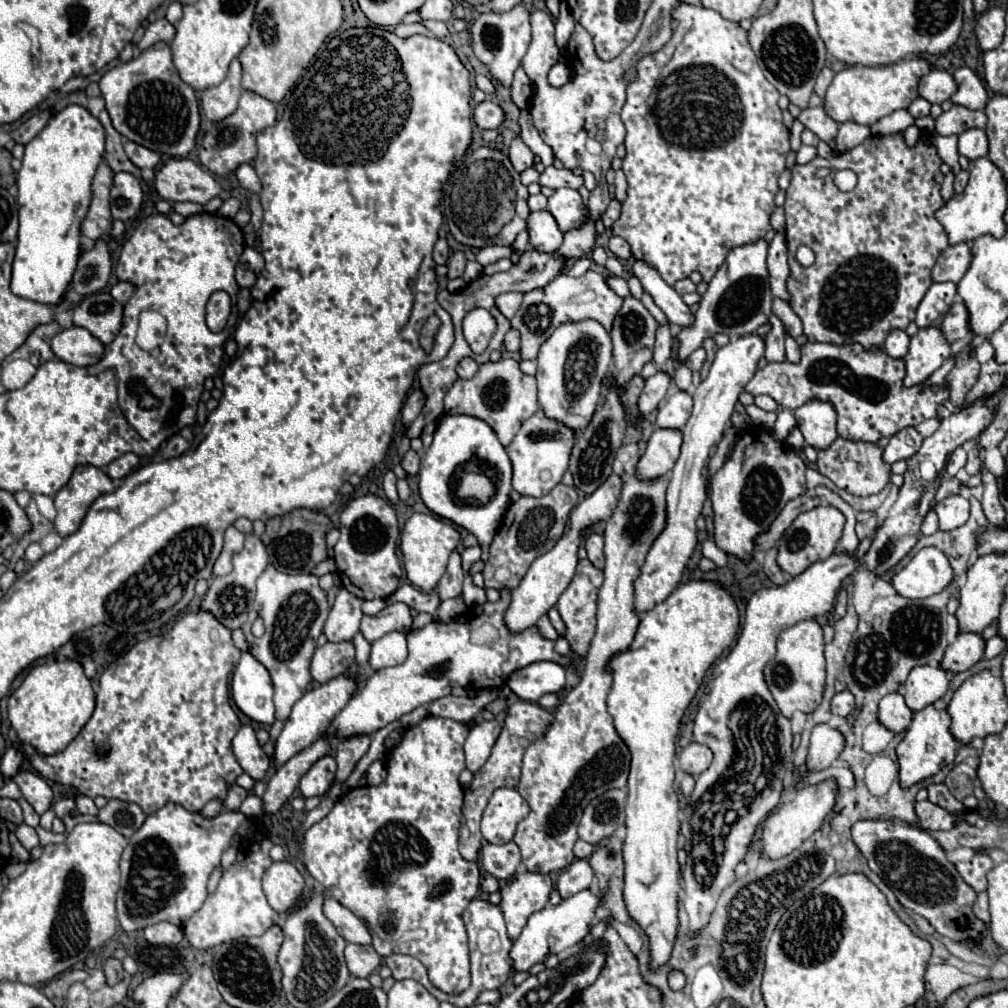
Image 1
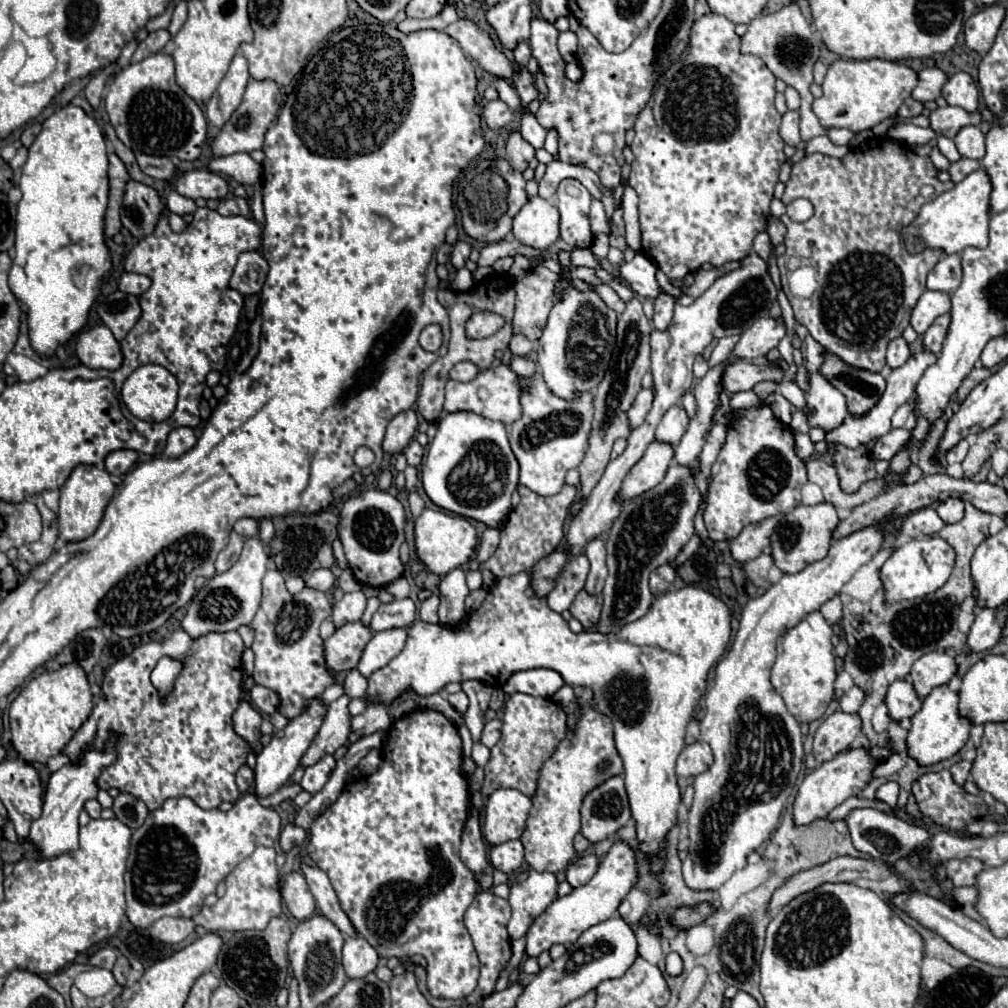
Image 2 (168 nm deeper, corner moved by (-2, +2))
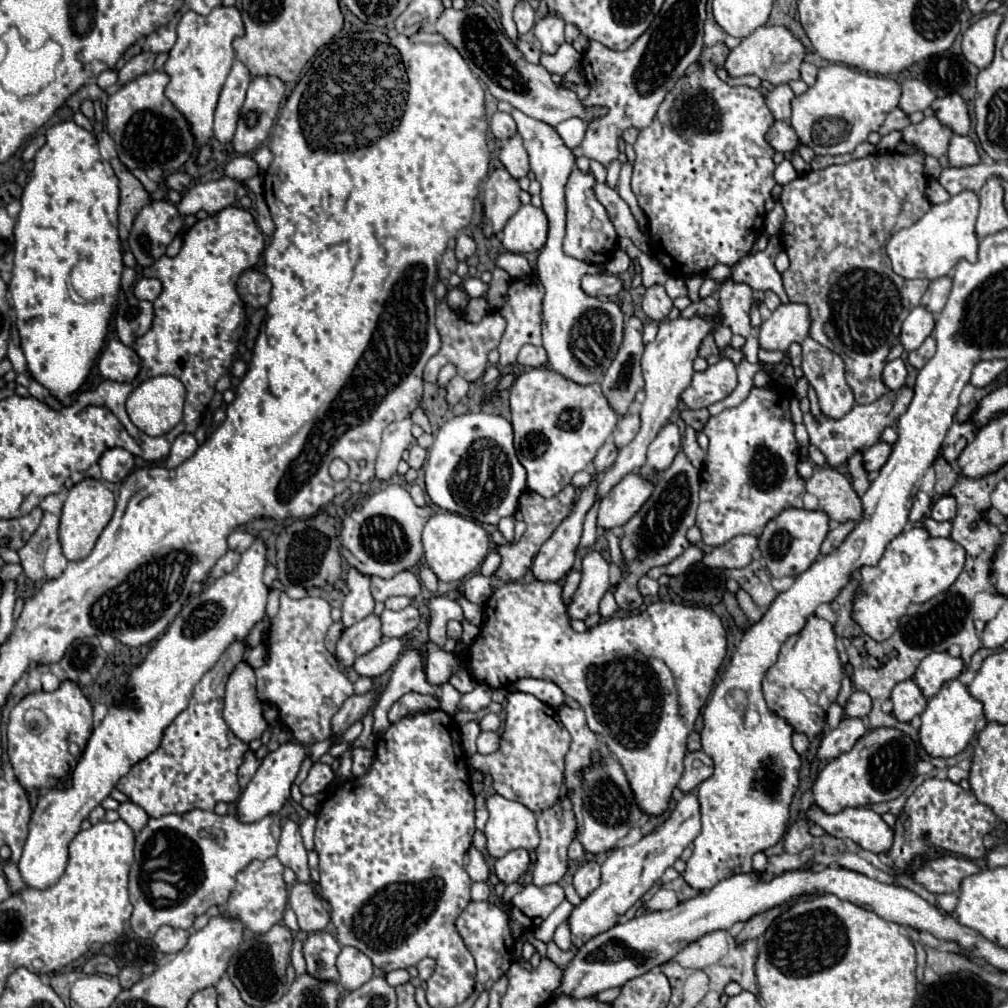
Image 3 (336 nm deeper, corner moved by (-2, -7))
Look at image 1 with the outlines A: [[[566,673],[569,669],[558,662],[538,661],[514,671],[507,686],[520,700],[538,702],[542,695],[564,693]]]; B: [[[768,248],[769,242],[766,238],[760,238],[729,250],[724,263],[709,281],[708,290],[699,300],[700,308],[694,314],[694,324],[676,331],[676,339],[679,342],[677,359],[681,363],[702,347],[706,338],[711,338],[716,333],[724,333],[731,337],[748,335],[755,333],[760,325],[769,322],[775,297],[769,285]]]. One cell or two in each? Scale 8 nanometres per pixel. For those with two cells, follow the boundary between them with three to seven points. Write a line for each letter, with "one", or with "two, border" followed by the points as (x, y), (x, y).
A: one
B: one

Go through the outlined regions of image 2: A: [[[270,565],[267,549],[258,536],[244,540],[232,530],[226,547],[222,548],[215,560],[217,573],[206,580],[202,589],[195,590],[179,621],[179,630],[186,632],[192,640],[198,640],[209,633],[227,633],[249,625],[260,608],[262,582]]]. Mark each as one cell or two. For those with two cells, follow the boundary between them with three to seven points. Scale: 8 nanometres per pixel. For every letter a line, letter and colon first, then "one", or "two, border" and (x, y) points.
A: two, border (244, 540), (237, 559), (226, 570), (217, 572)

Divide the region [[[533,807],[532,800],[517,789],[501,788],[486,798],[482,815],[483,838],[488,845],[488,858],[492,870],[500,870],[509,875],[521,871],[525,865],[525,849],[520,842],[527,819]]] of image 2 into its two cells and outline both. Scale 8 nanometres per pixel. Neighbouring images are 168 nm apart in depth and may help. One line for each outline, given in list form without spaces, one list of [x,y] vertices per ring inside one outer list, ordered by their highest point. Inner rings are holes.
[[[501,788],[486,798],[482,815],[483,838],[488,847],[522,838],[532,800],[517,789]]]
[[[519,839],[506,841],[489,847],[488,858],[492,870],[500,870],[512,876],[525,865],[525,849]]]

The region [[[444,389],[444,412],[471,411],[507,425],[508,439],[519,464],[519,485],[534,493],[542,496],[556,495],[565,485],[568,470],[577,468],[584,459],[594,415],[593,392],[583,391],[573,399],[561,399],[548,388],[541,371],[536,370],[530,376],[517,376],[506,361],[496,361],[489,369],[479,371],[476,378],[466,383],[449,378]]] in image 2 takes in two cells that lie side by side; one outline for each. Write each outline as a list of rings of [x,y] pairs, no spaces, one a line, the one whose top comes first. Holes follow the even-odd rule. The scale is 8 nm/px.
[[[496,361],[489,369],[479,371],[476,374],[476,378],[466,383],[449,378],[445,383],[444,389],[444,412],[471,411],[476,415],[482,415],[482,417],[505,423],[507,426],[509,423],[514,423],[522,415],[522,407],[519,402],[519,396],[522,391],[518,386],[517,373],[510,369],[506,361]]]
[[[541,371],[530,376],[517,376],[522,393],[519,396],[522,415],[507,426],[508,439],[519,464],[519,485],[542,496],[556,495],[565,485],[568,470],[577,468],[589,446],[589,435],[594,415],[593,392],[583,391],[573,399],[561,399],[547,386]]]

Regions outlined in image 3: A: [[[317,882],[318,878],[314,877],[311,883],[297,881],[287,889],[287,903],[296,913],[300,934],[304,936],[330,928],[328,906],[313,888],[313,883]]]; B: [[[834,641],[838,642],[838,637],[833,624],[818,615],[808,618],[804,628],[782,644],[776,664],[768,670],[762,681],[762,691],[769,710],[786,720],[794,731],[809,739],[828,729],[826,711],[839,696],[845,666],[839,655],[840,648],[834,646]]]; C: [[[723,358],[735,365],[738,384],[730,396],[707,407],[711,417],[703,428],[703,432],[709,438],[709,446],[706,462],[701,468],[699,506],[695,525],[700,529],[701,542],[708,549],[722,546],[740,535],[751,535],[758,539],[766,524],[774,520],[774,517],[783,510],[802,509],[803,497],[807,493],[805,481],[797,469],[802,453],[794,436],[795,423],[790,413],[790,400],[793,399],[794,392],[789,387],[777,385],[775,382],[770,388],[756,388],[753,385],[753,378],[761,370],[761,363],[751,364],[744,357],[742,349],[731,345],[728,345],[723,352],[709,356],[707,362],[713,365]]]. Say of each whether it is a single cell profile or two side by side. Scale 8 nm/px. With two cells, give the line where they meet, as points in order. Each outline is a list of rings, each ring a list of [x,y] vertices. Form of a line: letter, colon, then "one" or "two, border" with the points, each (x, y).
A: one
B: one
C: two, border (754, 386), (740, 403), (711, 416)

